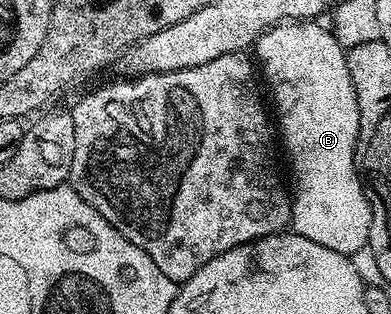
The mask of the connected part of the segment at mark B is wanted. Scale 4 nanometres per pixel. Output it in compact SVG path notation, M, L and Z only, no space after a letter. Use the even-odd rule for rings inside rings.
M287 21L269 27L258 38L257 62L261 74L263 71L270 82L270 95L278 106L276 127L294 174L290 200L293 234L352 257L369 244L372 229L370 198L354 162L360 109L348 73L346 51L336 41L333 30L325 31L320 24Z

